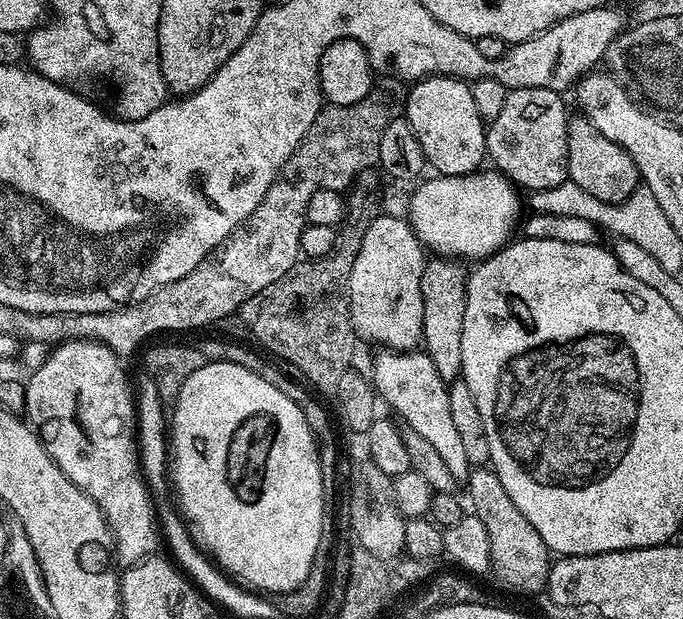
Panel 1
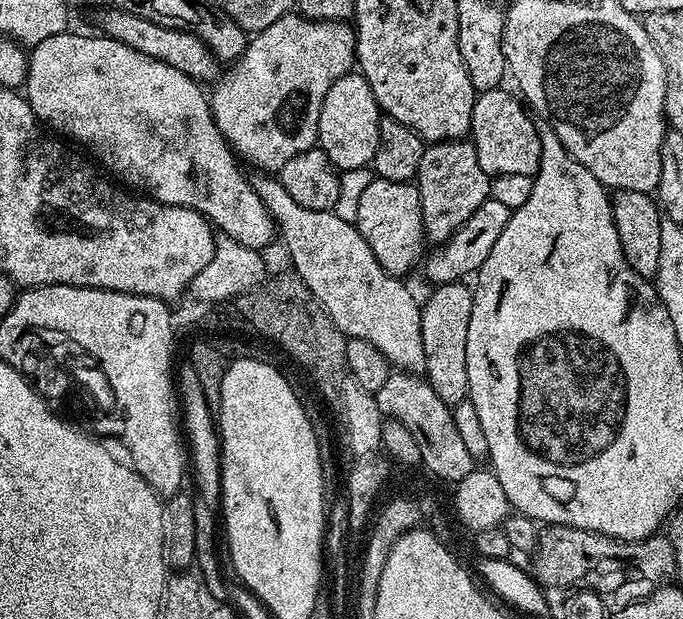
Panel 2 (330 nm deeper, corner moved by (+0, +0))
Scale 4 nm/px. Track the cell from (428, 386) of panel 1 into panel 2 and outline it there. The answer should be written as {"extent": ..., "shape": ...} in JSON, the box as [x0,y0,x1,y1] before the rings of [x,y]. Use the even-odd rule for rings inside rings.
{"extent":[251,174,426,373],"shape":[[[272,174],[251,177],[252,189],[272,215],[279,239],[292,259],[291,267],[306,282],[312,296],[339,321],[350,338],[362,338],[378,346],[393,369],[423,373],[426,350],[422,350],[421,305],[399,276],[391,276],[366,246],[366,238],[355,224],[336,216],[335,211],[306,210],[286,194],[286,186]]]}

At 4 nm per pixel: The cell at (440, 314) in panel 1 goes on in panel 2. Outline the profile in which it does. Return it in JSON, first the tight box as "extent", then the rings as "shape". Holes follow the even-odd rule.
{"extent":[414,138,492,246],"shape":[[[468,138],[428,144],[422,154],[422,162],[418,162],[414,183],[422,202],[424,239],[432,246],[443,245],[445,240],[449,240],[466,222],[466,218],[470,218],[470,214],[474,214],[474,210],[478,210],[478,206],[482,206],[482,202],[486,202],[492,194],[492,181],[486,170],[482,170],[482,165],[478,162],[478,150]]]}

